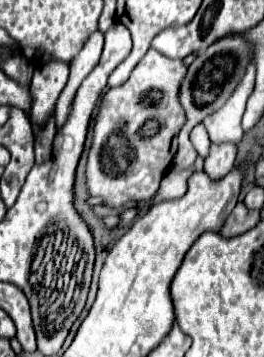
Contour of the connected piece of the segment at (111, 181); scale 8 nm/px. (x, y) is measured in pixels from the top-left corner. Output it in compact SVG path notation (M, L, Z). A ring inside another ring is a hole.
M150 48L146 56L132 70L130 78L116 88L110 88L98 106L92 130L92 144L88 152L88 192L104 200L108 208L120 208L128 200L148 200L156 194L164 172L172 162L172 138L184 124L184 110L178 102L178 88L186 74L182 60L170 60L158 50Z

